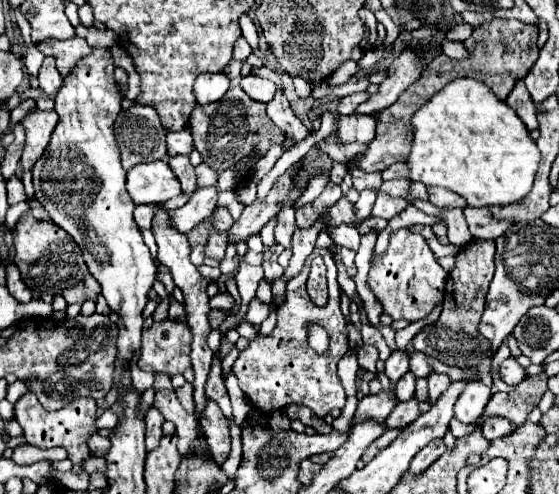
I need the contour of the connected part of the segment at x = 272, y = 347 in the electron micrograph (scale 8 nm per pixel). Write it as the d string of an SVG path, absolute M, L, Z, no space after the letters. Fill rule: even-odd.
M315 248L313 254L305 260L303 270L290 280L286 286L285 304L277 310L277 324L269 336L257 336L249 346L239 354L233 364L233 374L239 380L239 388L251 400L251 404L265 416L287 408L289 404L309 406L319 418L327 416L333 408L345 406L345 392L337 376L337 362L349 350L347 336L347 318L339 310L339 282L333 256L327 248ZM315 256L321 256L327 262L327 280L329 280L329 302L327 306L315 306L307 296L307 274L309 264ZM309 324L319 324L329 334L327 354L313 354L313 348L307 342Z

